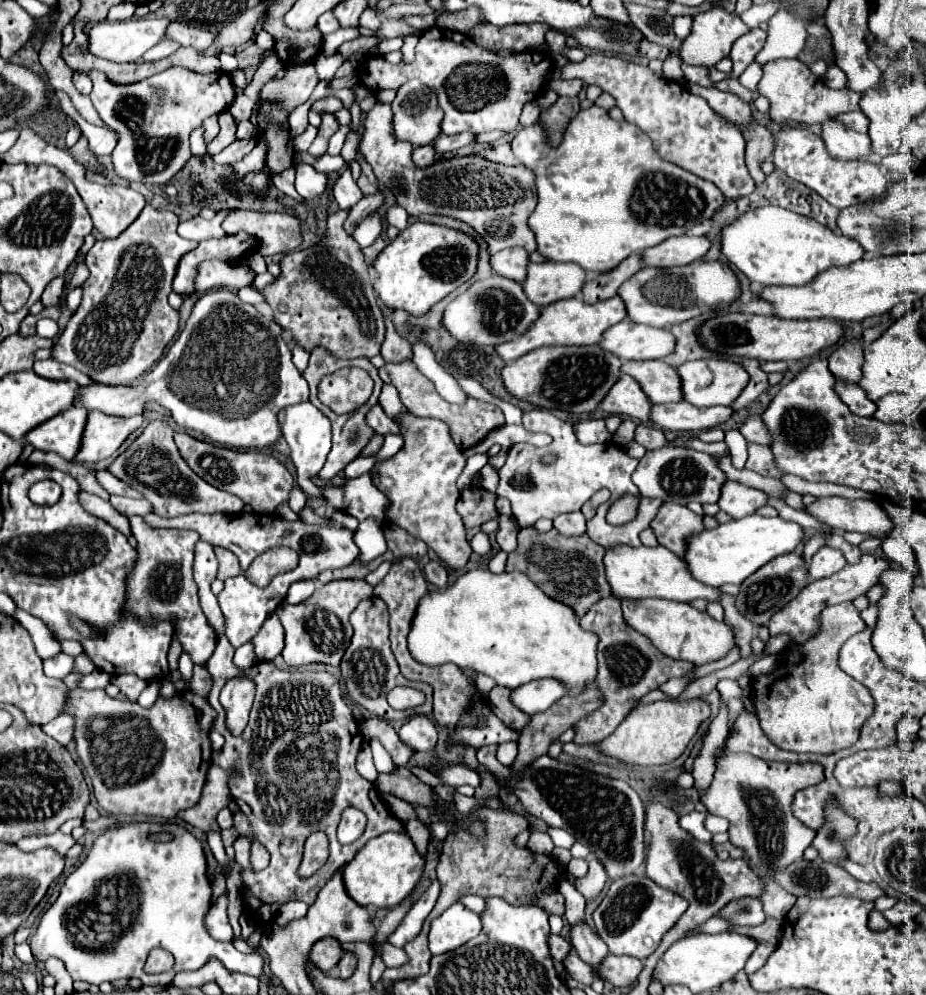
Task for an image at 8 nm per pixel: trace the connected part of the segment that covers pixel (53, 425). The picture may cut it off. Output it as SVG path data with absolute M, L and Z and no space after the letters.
M73 405L67 409L67 413L59 413L59 417L51 417L51 421L39 425L39 429L31 429L31 433L23 437L23 445L33 445L33 449L45 453L53 451L71 461L79 451L85 419L87 411L79 405Z

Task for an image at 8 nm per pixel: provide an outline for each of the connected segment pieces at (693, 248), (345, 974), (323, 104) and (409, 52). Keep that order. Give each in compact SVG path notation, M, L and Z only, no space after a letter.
M679 235L663 241L661 245L645 249L641 257L645 265L655 265L655 267L689 265L693 261L699 261L709 251L709 245L711 243L707 237Z
M345 953L339 961L339 969L341 969L341 979L349 979L353 975L357 965L357 959L352 953Z
M329 95L329 97L325 97L325 99L319 99L319 101L315 101L313 103L313 109L317 111L317 113L335 113L335 111L339 111L343 107L343 103L341 103L341 99L339 97L333 97L333 95Z
M413 33L413 35L403 35L403 47L401 47L401 51L403 51L403 61L405 61L405 63L413 61L413 49L415 49L417 41L419 41L419 35L417 35L417 33Z

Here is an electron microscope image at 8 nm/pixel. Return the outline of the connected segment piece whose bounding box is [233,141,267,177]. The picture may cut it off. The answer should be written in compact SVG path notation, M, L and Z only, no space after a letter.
M259 141L257 147L245 159L241 159L239 163L233 163L233 169L239 177L243 177L247 173L259 171L265 165L265 159L267 159L267 145L263 141Z

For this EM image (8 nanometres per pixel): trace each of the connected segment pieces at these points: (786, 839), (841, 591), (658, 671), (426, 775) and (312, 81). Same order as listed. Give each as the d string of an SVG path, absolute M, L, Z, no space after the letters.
M731 753L731 755L727 755L725 759L719 761L719 769L715 771L715 779L713 779L707 795L703 797L703 803L705 803L705 807L707 807L707 811L711 815L725 817L731 823L731 827L729 827L731 843L737 845L739 849L743 849L747 863L751 865L751 869L763 881L765 887L763 887L763 893L761 893L759 899L763 901L763 911L767 913L767 917L783 919L787 915L787 911L795 903L795 895L787 893L773 879L773 873L783 871L787 865L791 865L797 859L801 859L803 851L815 839L815 831L809 829L807 825L803 825L799 819L793 817L791 801L793 801L793 795L797 791L805 789L809 785L817 785L819 781L823 781L823 767L819 763L779 763L779 761L757 759L757 757L747 755L747 753Z
M863 555L859 563L855 565L845 565L839 573L819 579L819 581L811 581L793 601L790 601L777 611L769 621L769 629L771 629L771 637L777 635L789 635L793 643L805 643L813 633L817 633L817 617L821 613L823 607L827 605L835 605L835 603L843 603L843 601L853 601L855 597L867 593L873 585L879 583L881 573L885 573L889 567L887 559L881 559L877 555Z
M615 597L597 601L587 611L587 615L579 619L579 625L587 631L593 631L599 637L599 645L597 645L599 665L597 665L597 677L593 685L603 693L603 705L573 725L575 727L573 743L577 745L591 745L603 741L619 727L619 723L631 713L631 709L641 697L645 697L649 691L657 689L661 683L669 681L671 677L681 677L693 669L693 665L687 661L665 657L651 645L651 641L647 641L647 637L633 631L625 623L621 615L621 603Z
M415 766L411 771L416 777L432 788L443 785L440 779L434 773L429 772L423 767Z
M313 63L299 65L299 67L283 67L279 73L263 87L259 99L265 101L275 101L283 109L291 111L299 103L305 103L315 85L317 85L317 73Z

